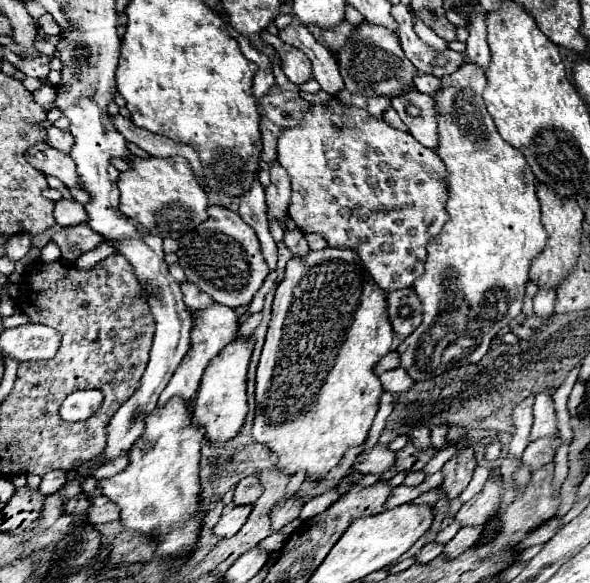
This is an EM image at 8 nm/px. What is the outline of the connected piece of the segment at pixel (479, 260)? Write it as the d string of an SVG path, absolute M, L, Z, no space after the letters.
M465 61L455 73L441 79L441 87L433 97L439 125L439 145L435 147L435 153L441 157L449 173L445 177L449 189L445 205L449 221L429 243L425 273L413 283L419 299L423 301L423 323L417 331L403 339L397 349L401 367L415 381L431 379L465 363L477 363L485 351L489 351L497 331L521 313L531 261L543 251L547 241L547 233L541 225L541 205L535 195L535 175L529 169L525 155L503 141L497 133L481 97L483 85L485 71L479 65Z

